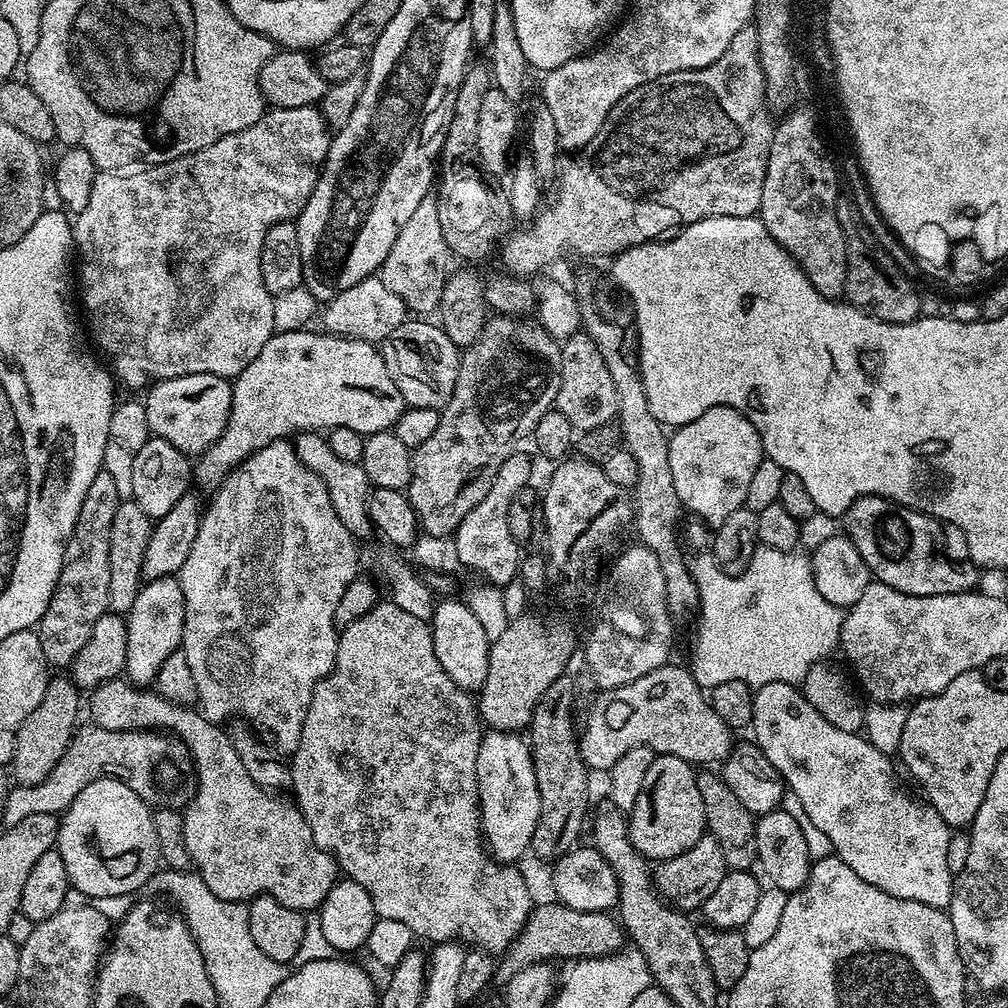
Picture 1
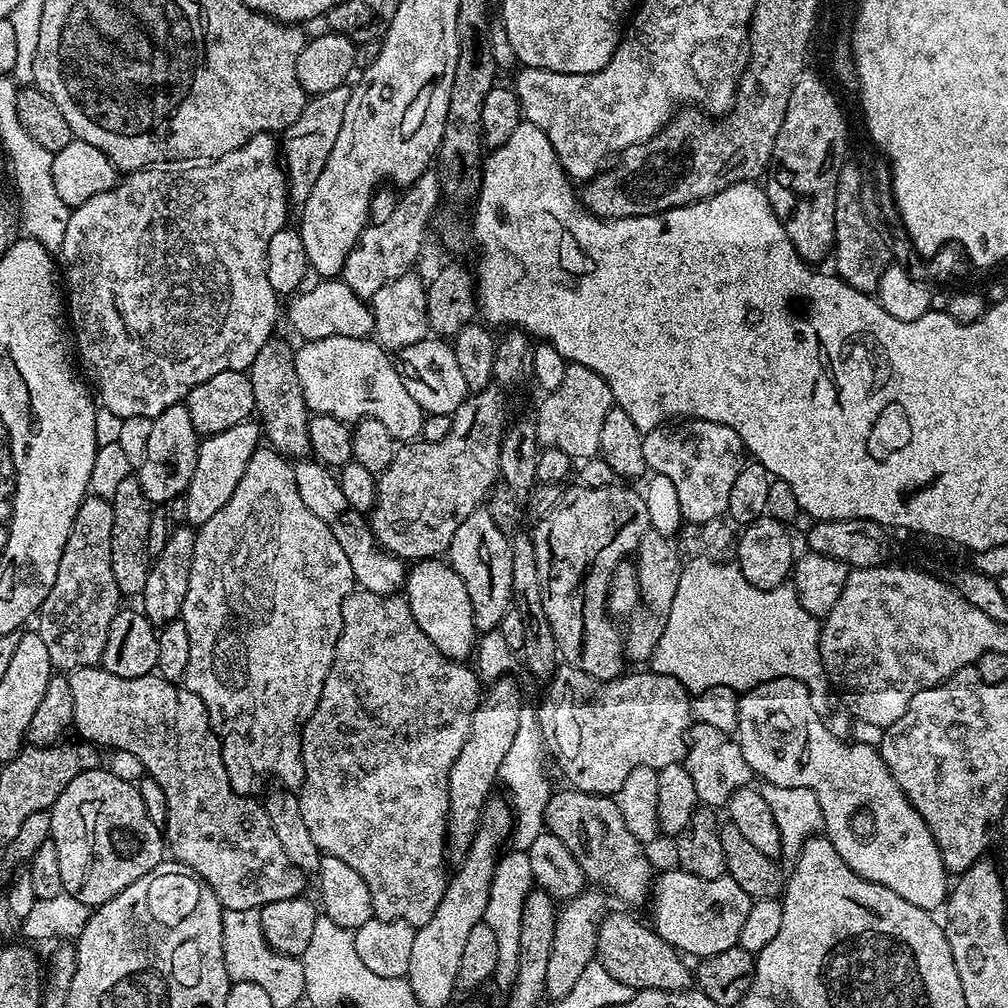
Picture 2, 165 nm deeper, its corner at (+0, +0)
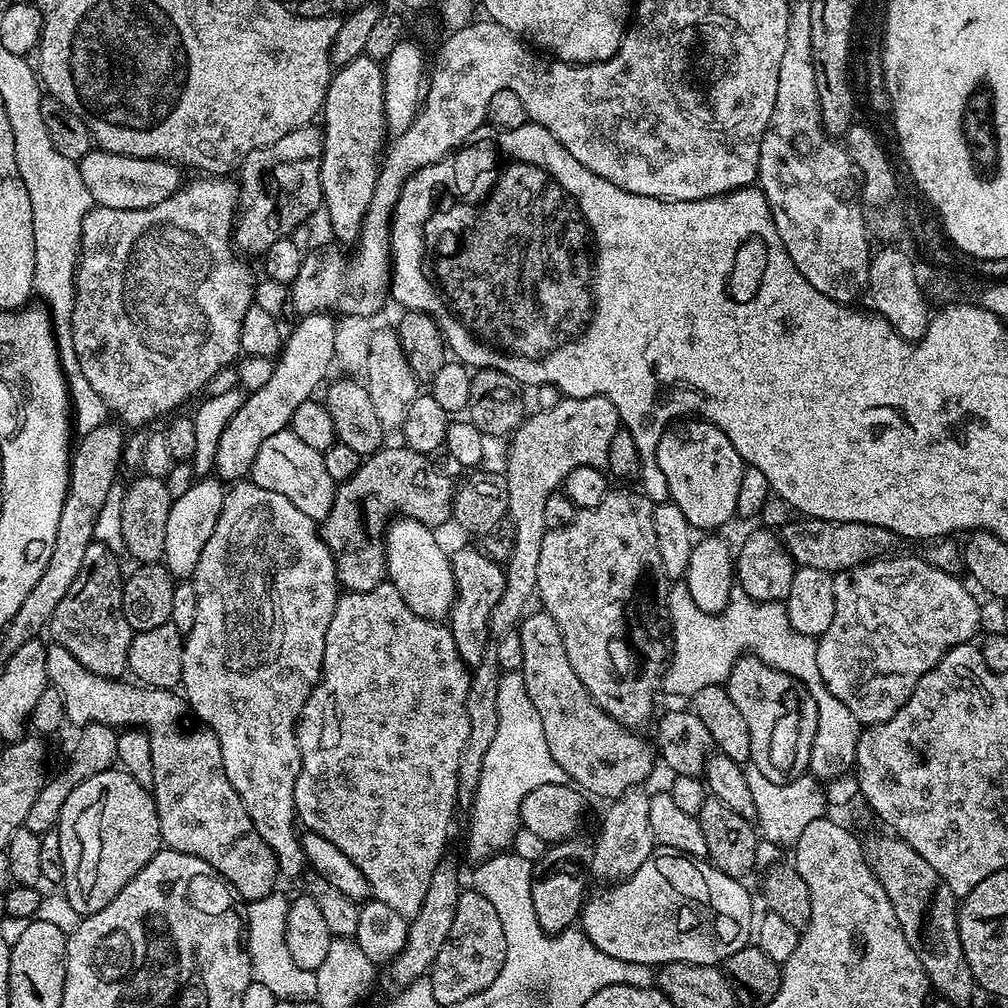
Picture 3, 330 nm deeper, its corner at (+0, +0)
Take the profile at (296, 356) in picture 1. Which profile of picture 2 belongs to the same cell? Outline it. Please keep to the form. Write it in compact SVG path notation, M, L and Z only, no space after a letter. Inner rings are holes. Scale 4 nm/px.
M331 336L305 340L295 349L298 382L309 413L330 414L355 422L364 418L380 420L397 442L412 442L420 436L426 413L402 386L399 367L387 351L372 338Z

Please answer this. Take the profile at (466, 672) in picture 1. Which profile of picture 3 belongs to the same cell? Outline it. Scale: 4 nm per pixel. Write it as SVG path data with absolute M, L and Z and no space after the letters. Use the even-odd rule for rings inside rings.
M396 518L384 533L384 553L388 563L387 583L402 594L402 602L427 620L443 621L452 610L456 597L456 583L449 553L436 541L431 527L417 520Z

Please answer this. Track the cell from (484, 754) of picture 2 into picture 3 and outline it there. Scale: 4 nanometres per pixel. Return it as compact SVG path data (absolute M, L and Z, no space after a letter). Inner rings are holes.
M451 858L441 860L434 870L434 878L430 878L430 886L426 889L426 898L422 898L422 910L408 920L408 933L405 945L387 965L388 976L396 986L413 984L417 978L429 975L434 958L438 958L438 950L442 950L442 942L450 934L450 926L454 926L454 913L458 911L458 898L462 891L460 872Z

